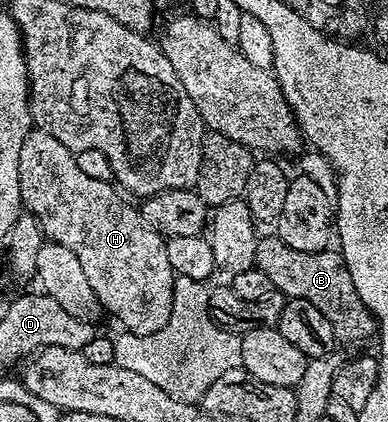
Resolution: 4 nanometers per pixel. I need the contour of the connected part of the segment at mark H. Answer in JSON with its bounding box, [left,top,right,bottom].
[18,127,176,335]

